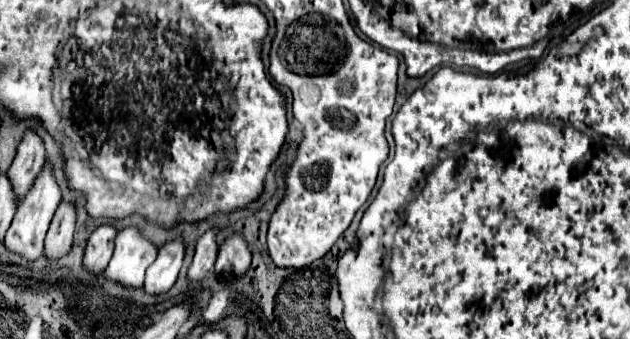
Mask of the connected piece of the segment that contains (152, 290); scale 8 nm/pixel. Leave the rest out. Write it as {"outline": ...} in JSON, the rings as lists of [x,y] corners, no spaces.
{"outline":[[[180,238],[162,246],[156,260],[152,262],[152,266],[146,272],[144,292],[152,294],[152,296],[168,292],[178,278],[182,258],[184,258],[184,244]]]}

